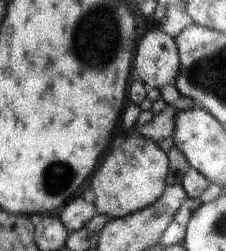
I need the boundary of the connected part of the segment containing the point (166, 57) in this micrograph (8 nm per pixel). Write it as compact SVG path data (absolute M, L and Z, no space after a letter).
M159 26L139 41L132 64L133 75L148 87L163 89L175 85L179 75L179 54L175 40Z

